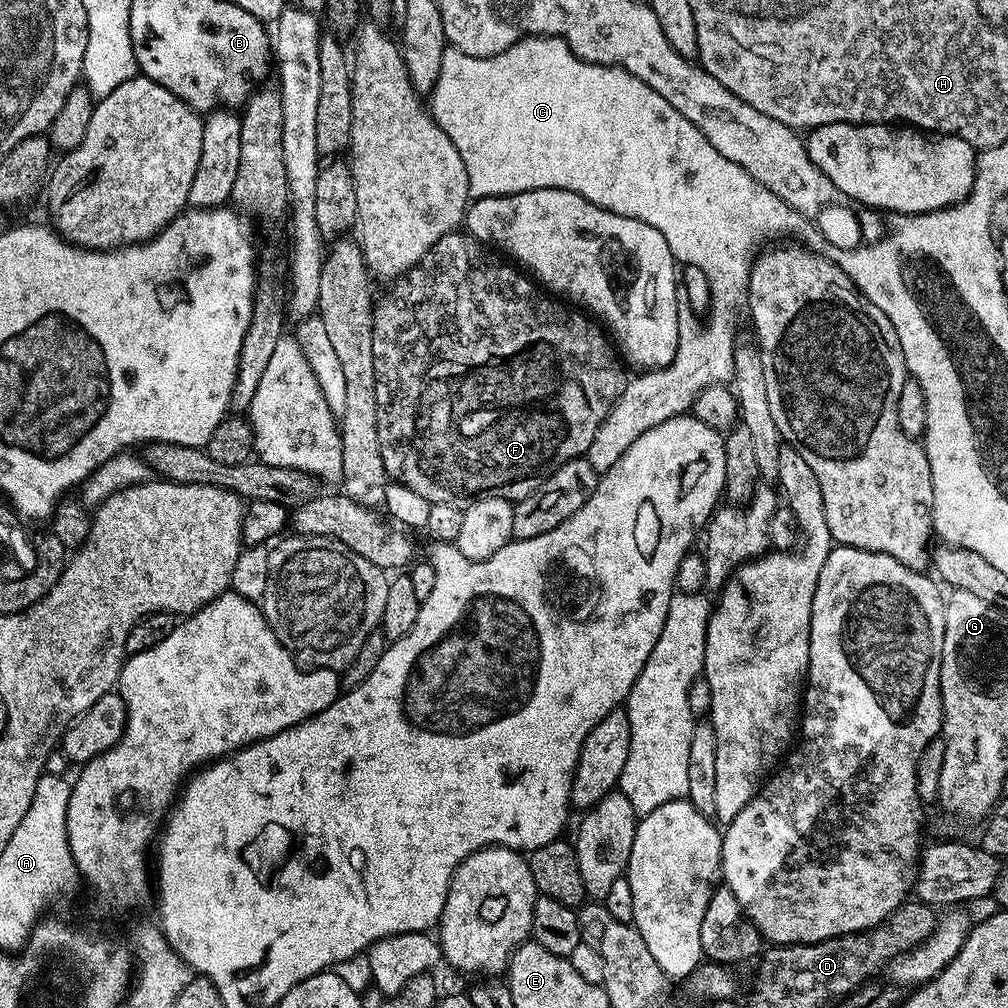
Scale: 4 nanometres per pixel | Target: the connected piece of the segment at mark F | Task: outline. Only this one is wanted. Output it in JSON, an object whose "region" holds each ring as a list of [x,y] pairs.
{"region":[[[457,230],[446,234],[436,243],[436,247],[395,285],[397,288],[393,292],[388,292],[381,300],[379,297],[375,301],[372,310],[374,374],[378,394],[378,442],[382,442],[382,462],[393,481],[406,485],[410,490],[414,490],[414,494],[422,494],[422,498],[426,498],[429,504],[471,502],[484,498],[515,502],[526,498],[531,492],[538,490],[538,486],[542,486],[542,482],[546,482],[546,478],[553,476],[566,462],[581,459],[587,453],[590,442],[594,442],[594,434],[598,434],[598,426],[602,426],[602,422],[618,402],[626,383],[625,365],[613,341],[595,319],[553,298],[519,267],[505,262],[499,255],[496,257],[491,254],[496,255],[479,240],[469,236],[467,231]]]}

